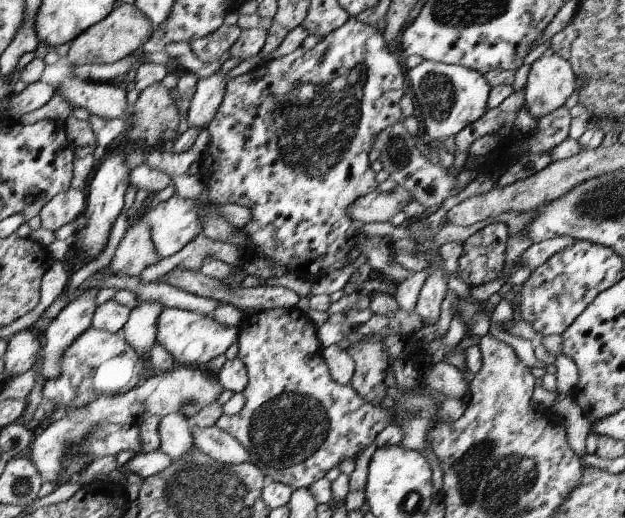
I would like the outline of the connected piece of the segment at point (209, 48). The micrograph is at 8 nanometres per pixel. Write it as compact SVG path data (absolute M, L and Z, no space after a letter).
M220 26L210 36L190 42L190 48L192 48L192 52L196 54L198 60L212 62L212 60L218 60L236 42L236 38L240 36L240 32L242 30L238 26L230 26L230 28Z

